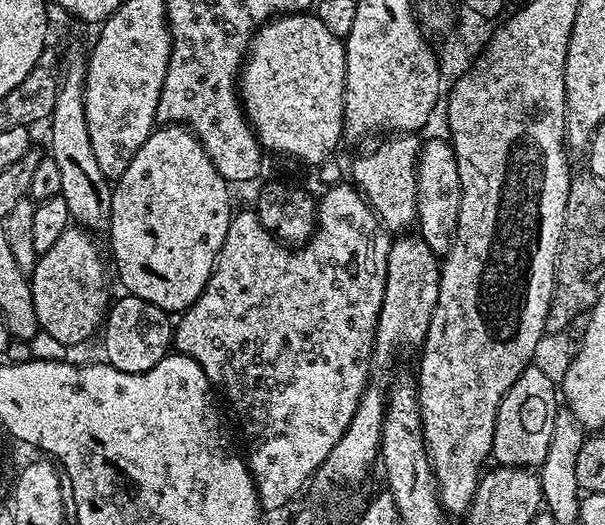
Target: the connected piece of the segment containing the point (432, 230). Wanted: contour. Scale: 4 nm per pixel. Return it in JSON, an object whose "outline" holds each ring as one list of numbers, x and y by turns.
{"outline":[[422,141,421,155,417,157,417,221,419,236,438,256,449,253,453,237,459,224,459,208,461,207,461,181,459,180,459,164,453,151,452,141]]}

